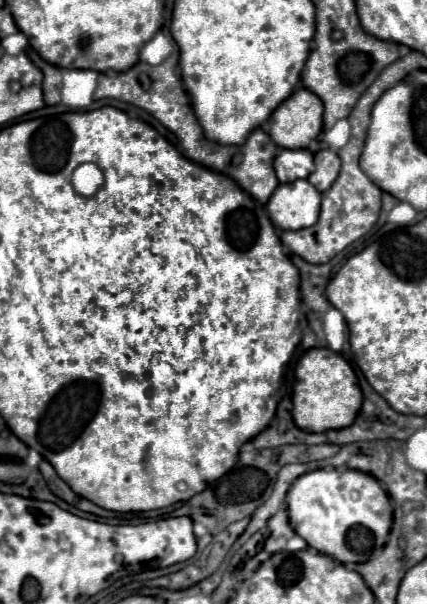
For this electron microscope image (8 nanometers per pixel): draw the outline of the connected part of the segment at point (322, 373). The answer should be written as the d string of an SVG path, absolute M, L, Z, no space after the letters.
M309 349L295 367L293 385L293 419L299 429L325 433L329 429L343 429L355 421L363 403L363 393L351 365L331 349Z

